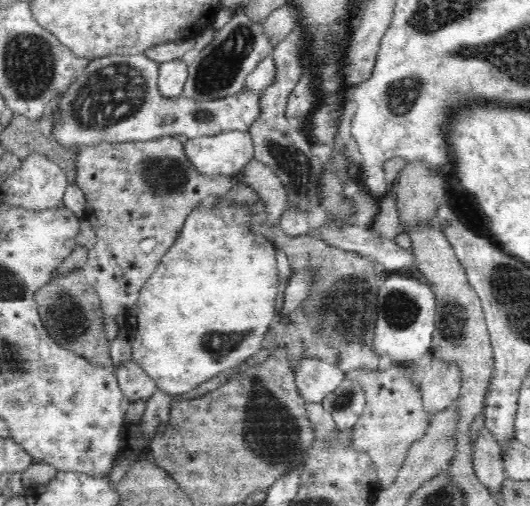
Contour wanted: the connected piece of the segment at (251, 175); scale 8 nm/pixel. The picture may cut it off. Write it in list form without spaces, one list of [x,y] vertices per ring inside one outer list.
[[[253,158],[239,173],[238,180],[249,185],[266,204],[270,223],[280,223],[283,213],[288,209],[288,196],[279,176],[269,166]]]

